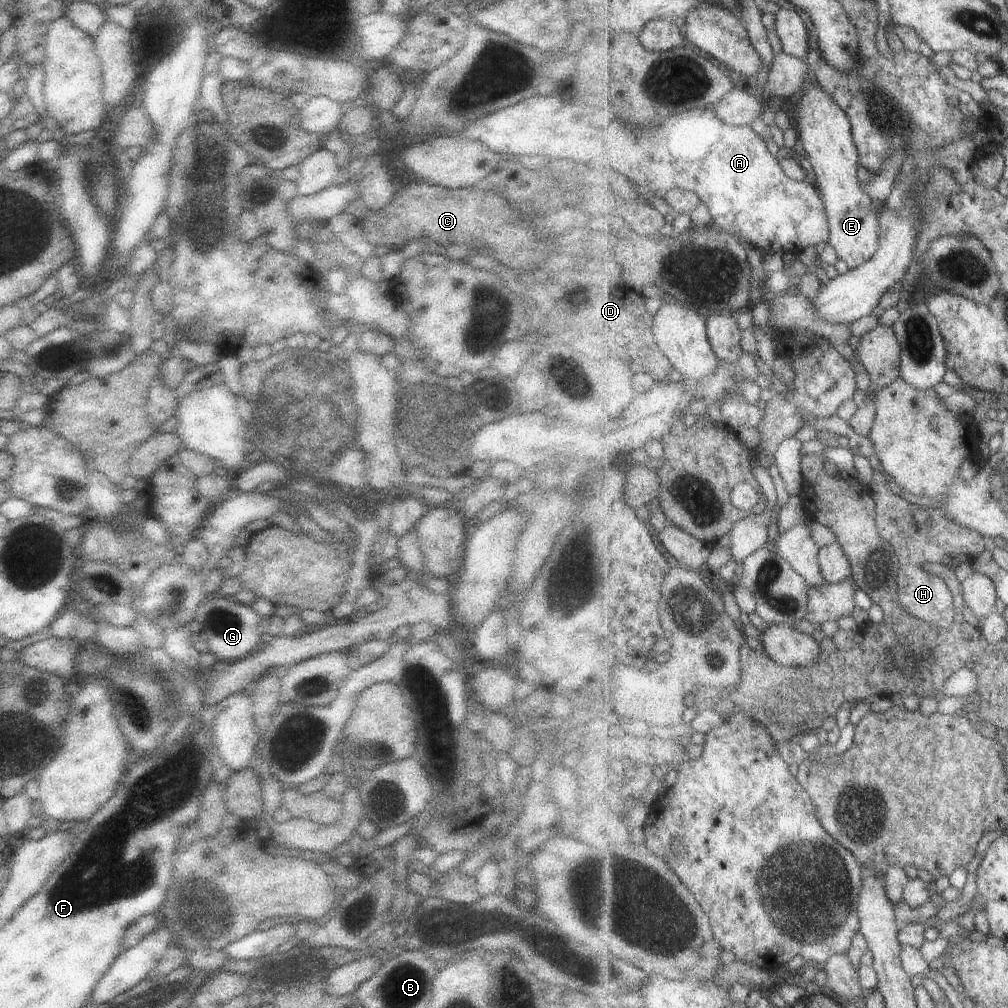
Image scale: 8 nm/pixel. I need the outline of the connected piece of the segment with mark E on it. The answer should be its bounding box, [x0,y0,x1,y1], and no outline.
[793,83,879,269]

